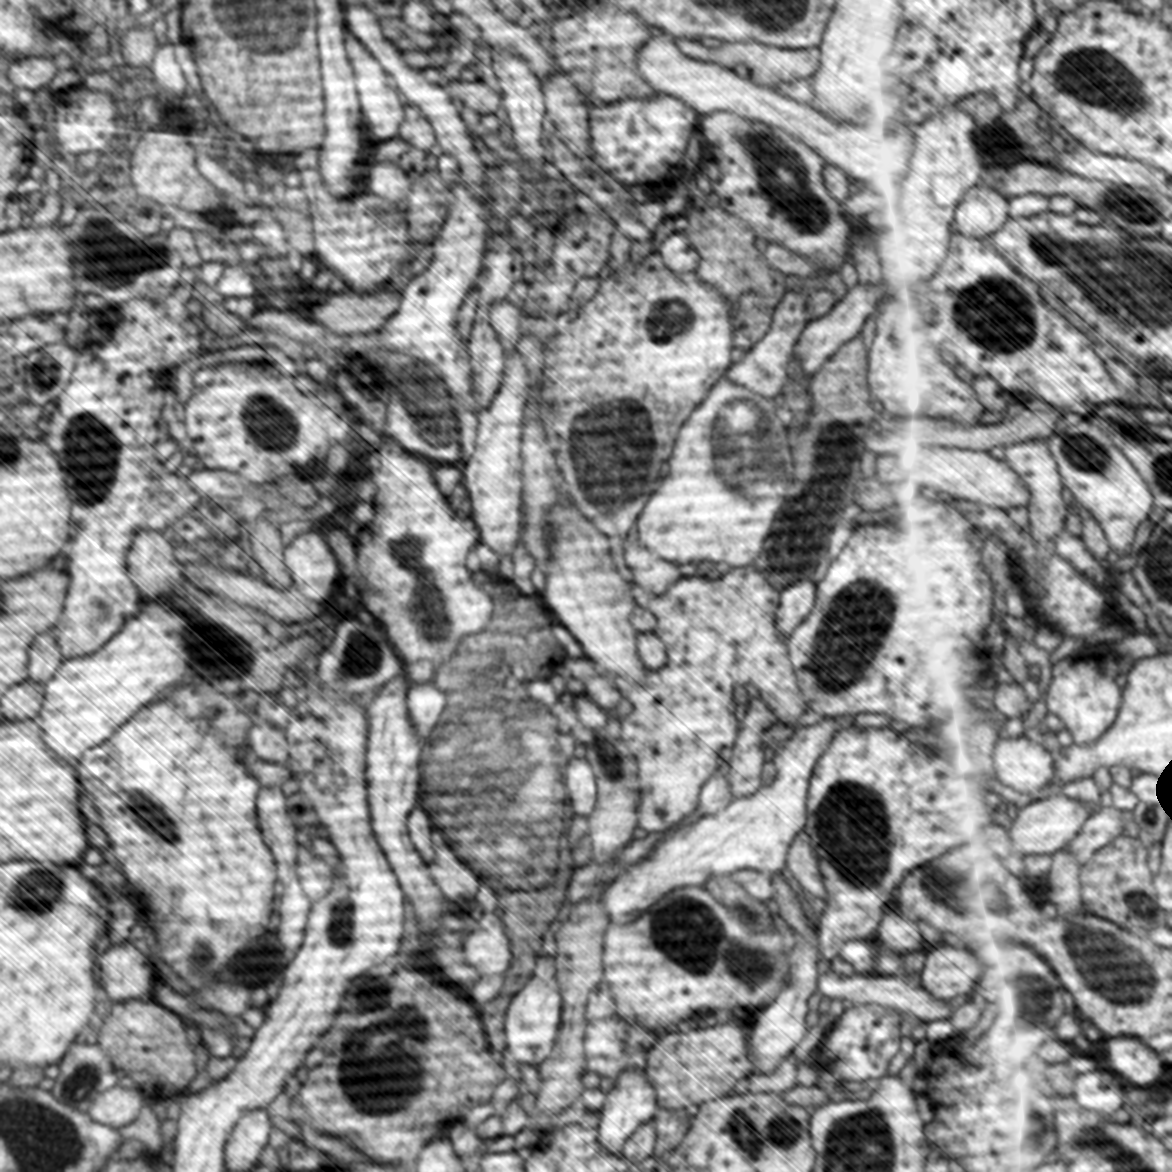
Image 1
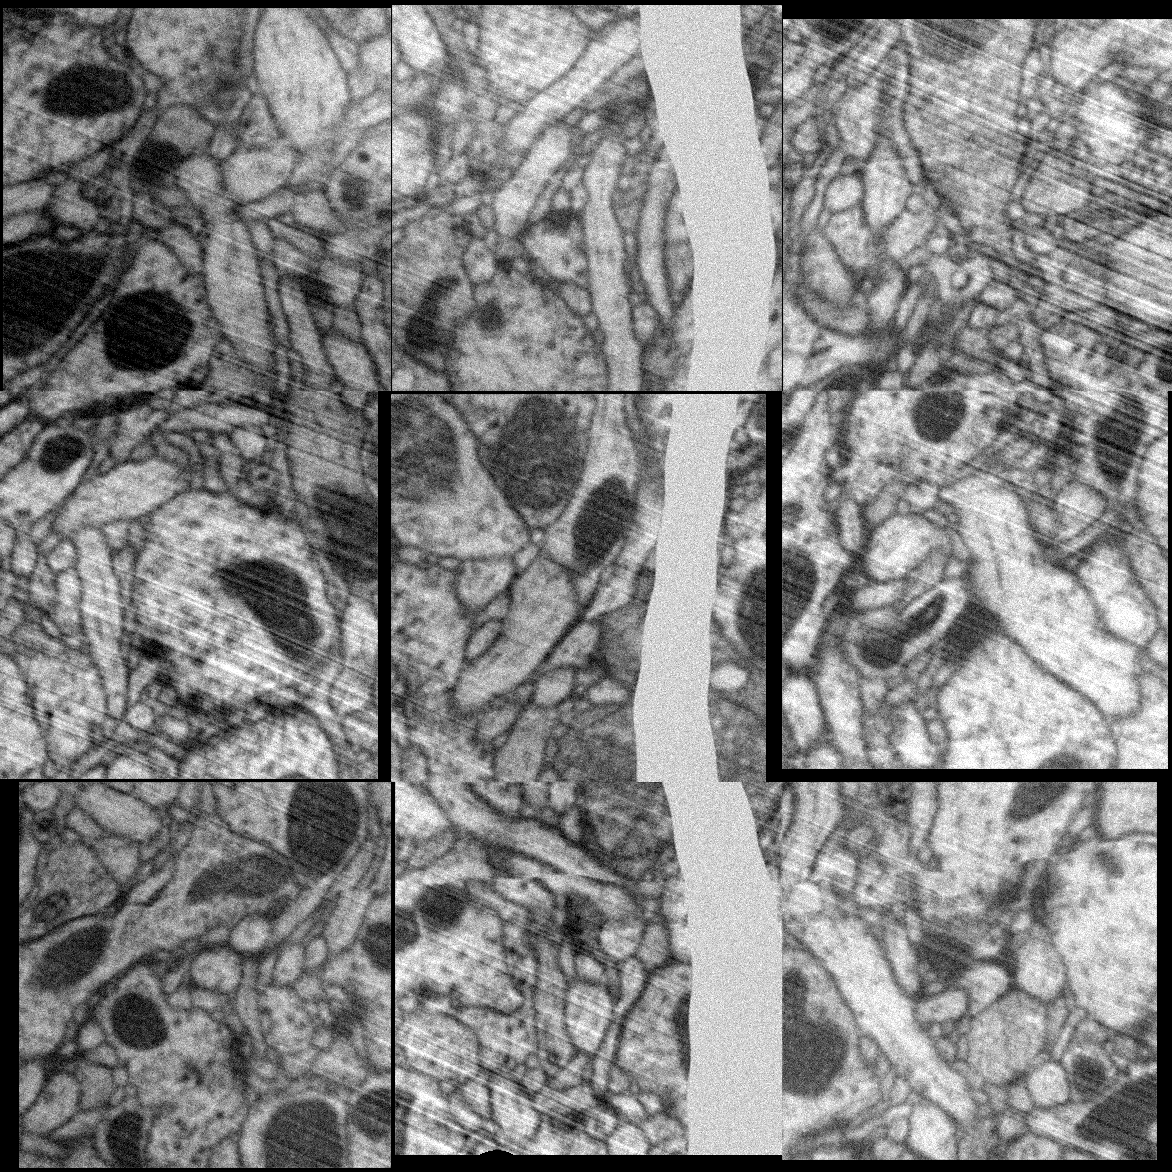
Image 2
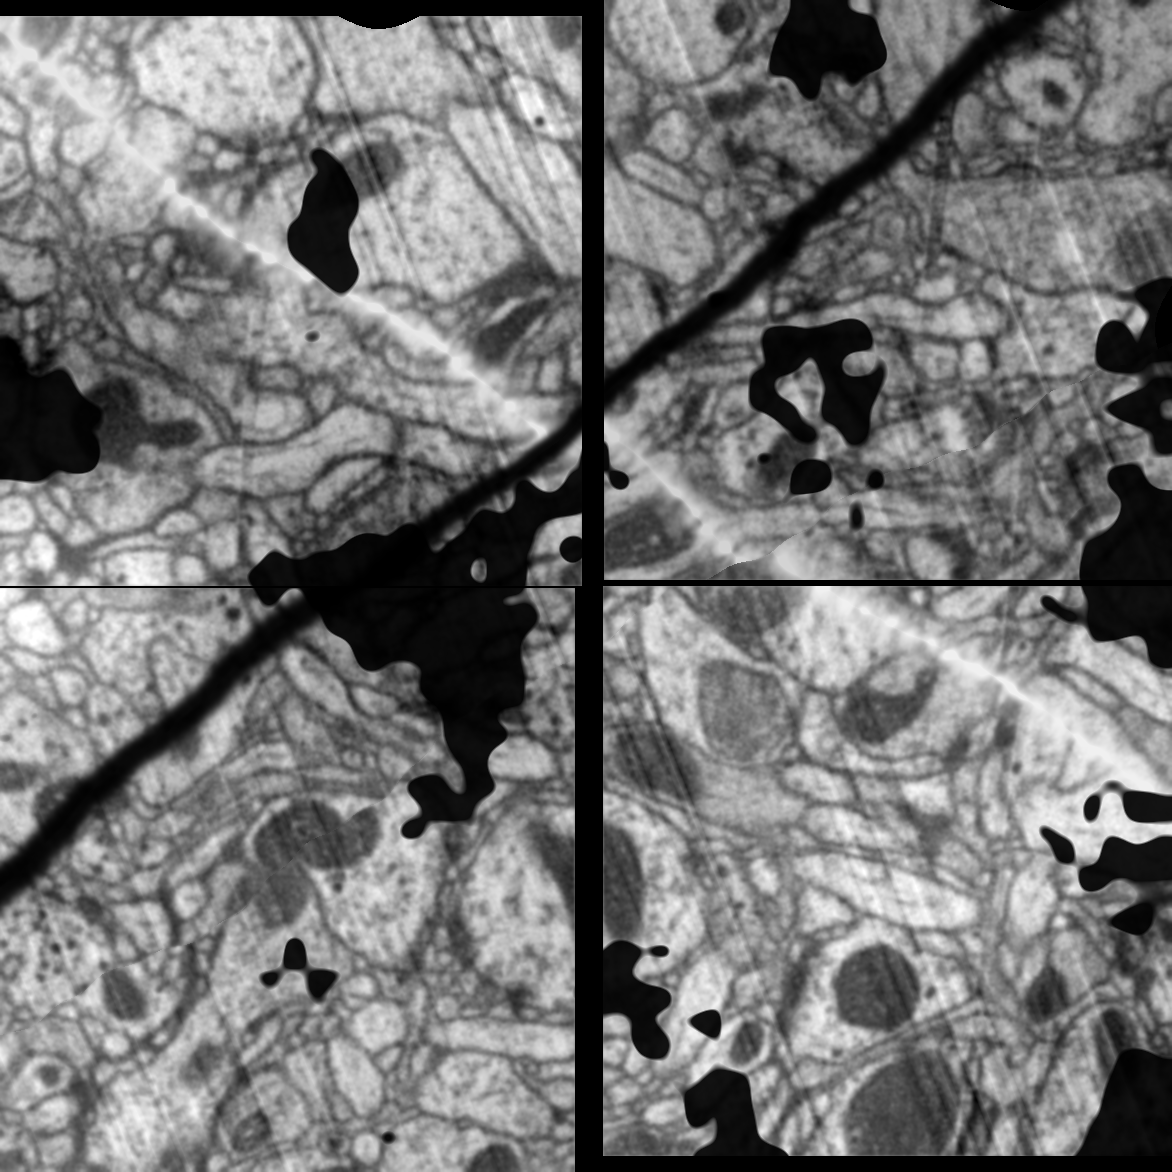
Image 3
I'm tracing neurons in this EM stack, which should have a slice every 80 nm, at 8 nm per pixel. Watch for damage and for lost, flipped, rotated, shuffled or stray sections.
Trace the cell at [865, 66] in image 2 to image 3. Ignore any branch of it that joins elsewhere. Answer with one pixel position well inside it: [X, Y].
[1140, 317]

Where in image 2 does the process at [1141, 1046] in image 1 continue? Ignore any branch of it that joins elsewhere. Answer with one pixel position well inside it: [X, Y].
[25, 1083]

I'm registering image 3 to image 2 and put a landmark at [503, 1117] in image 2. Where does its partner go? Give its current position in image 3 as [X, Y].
[38, 647]

